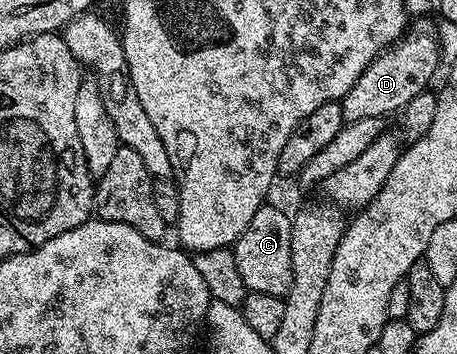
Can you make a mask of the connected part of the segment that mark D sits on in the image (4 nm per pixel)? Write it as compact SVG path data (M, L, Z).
M426 16L415 18L418 19L409 23L406 33L393 46L374 58L372 64L364 68L360 80L356 80L352 88L348 88L341 100L343 123L373 118L389 119L389 114L397 115L405 110L412 96L431 85L430 81L433 80L438 66L440 67L436 26L434 22L430 23Z

